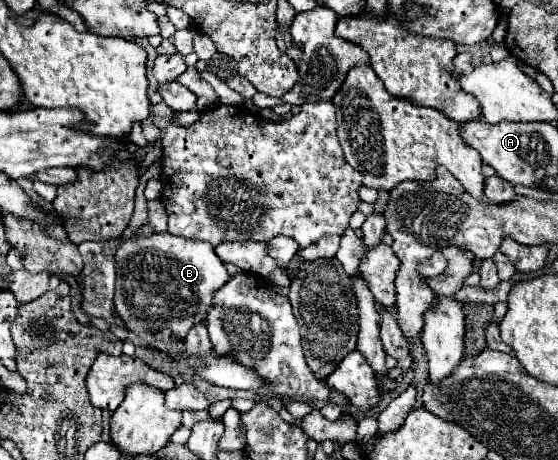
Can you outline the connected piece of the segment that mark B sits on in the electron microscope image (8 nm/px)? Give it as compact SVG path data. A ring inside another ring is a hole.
M169 232L125 240L115 252L115 260L115 308L127 322L127 328L143 338L145 346L155 346L161 352L173 352L173 348L155 344L149 336L149 328L171 328L173 334L183 340L191 326L205 320L213 304L211 294L229 280L223 262L215 258L215 250L209 242L191 242Z

